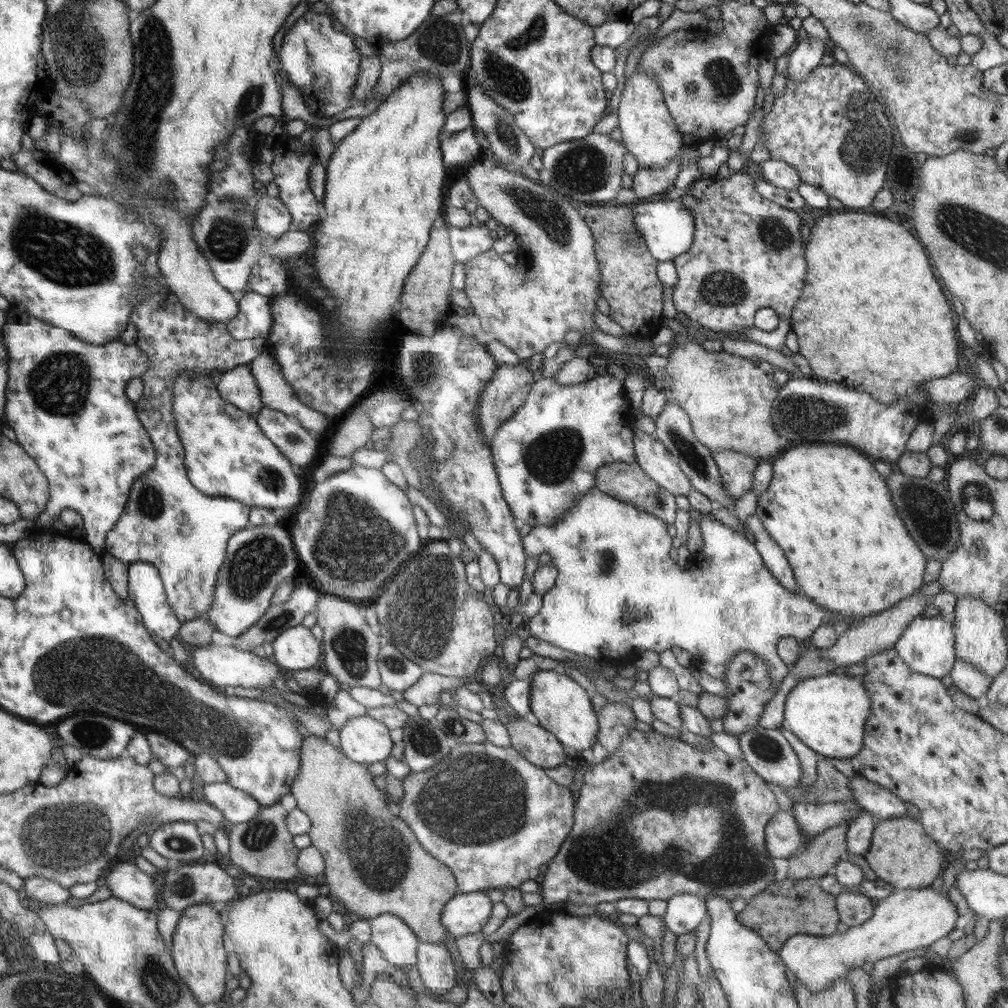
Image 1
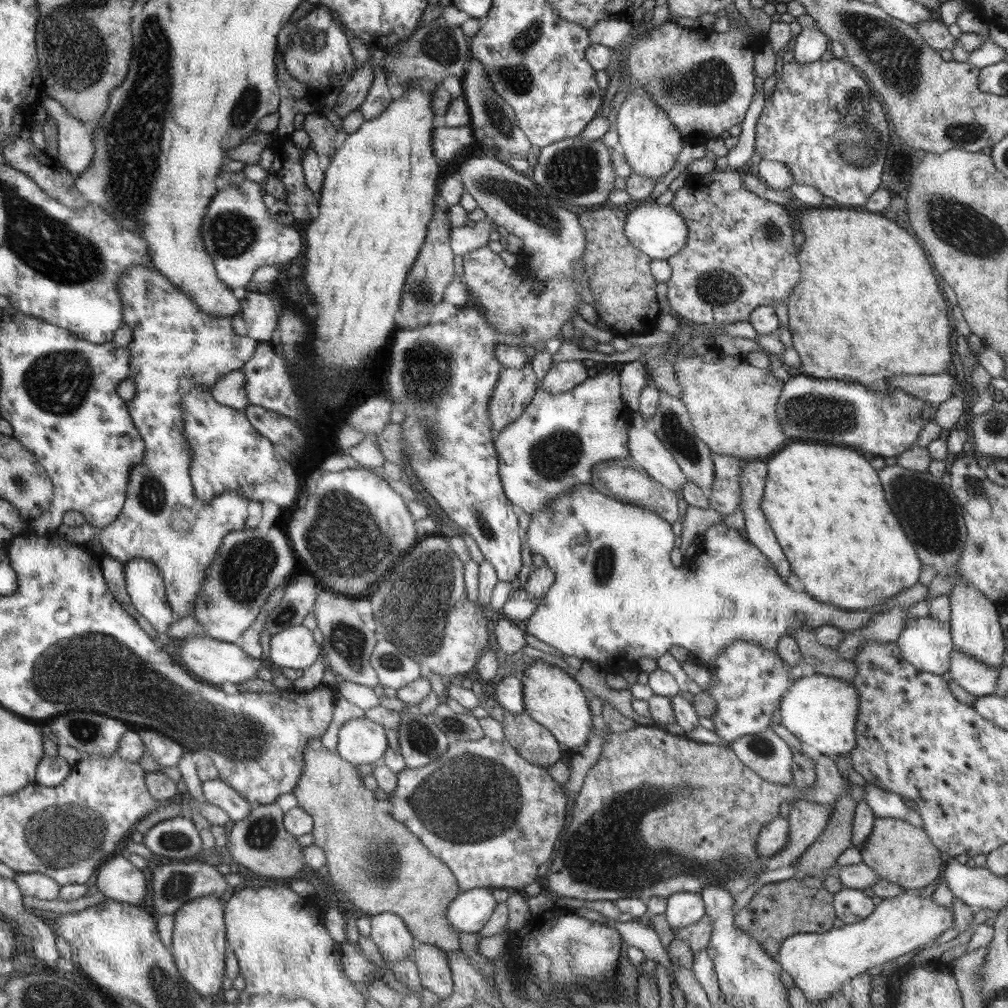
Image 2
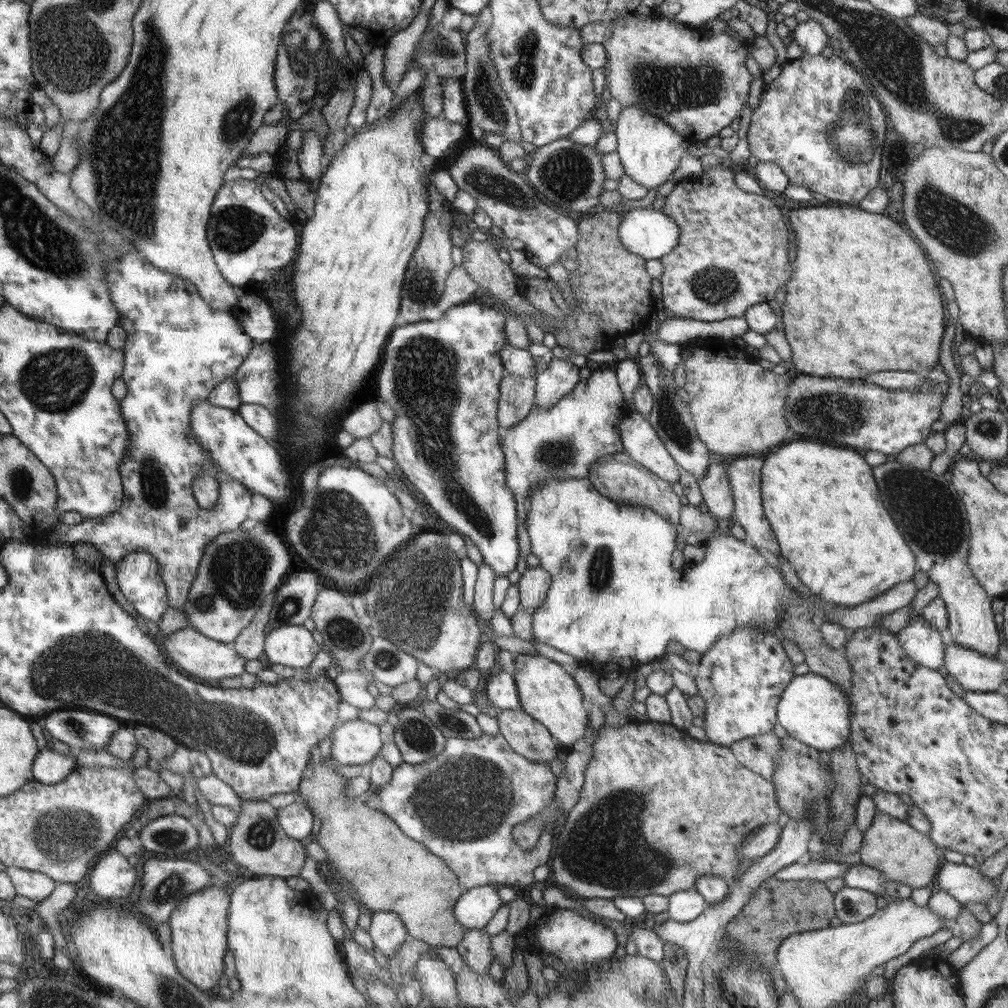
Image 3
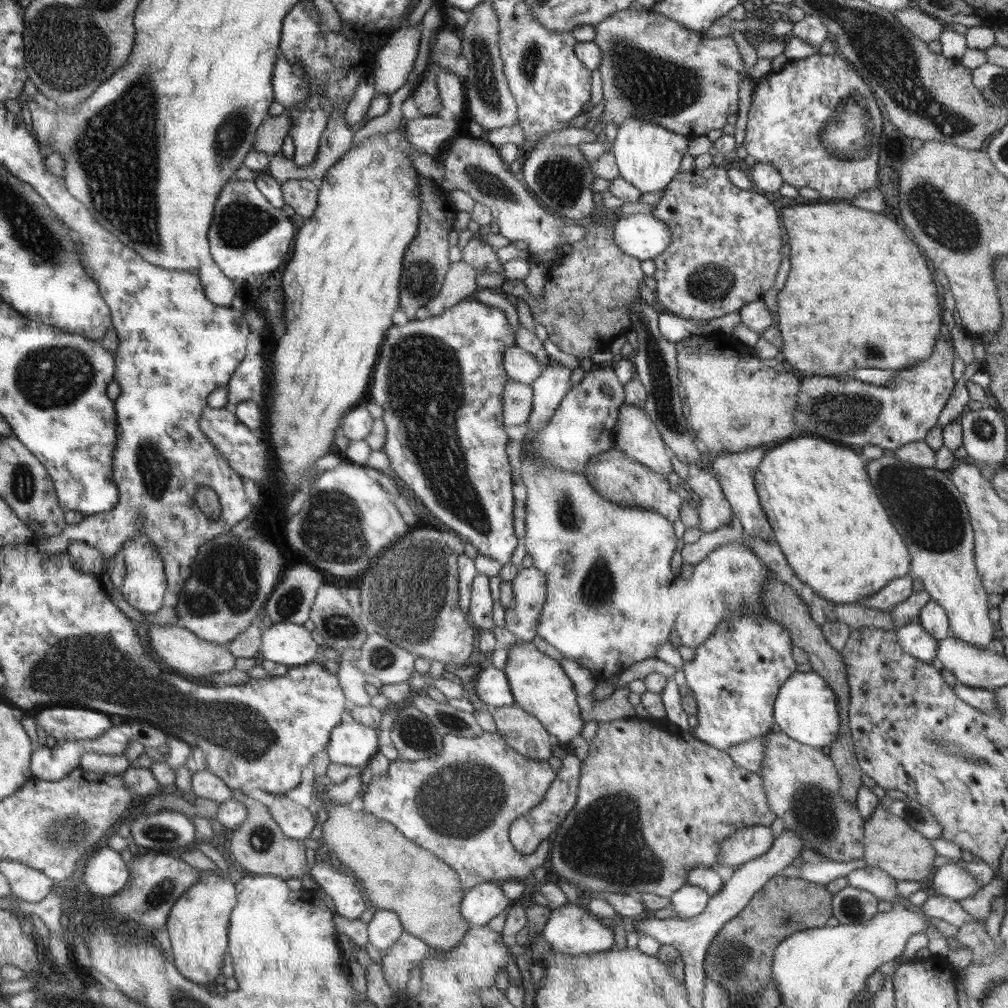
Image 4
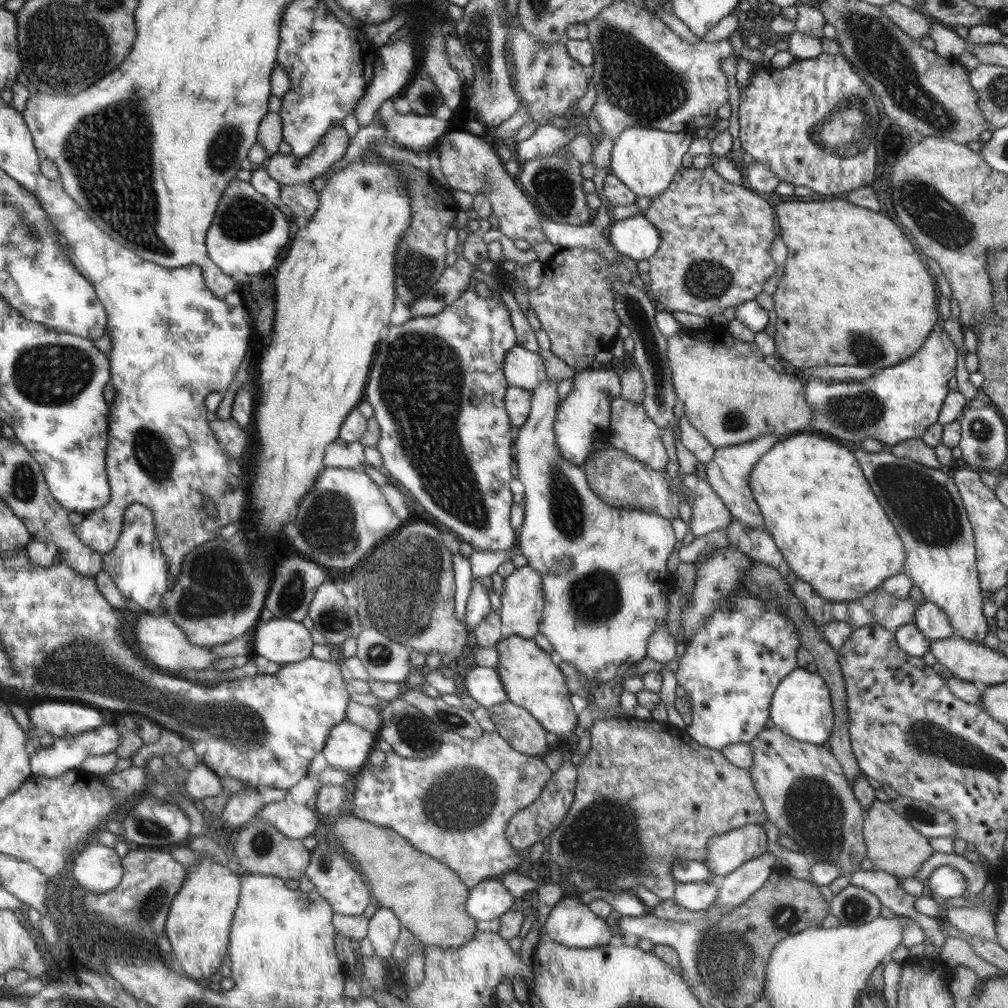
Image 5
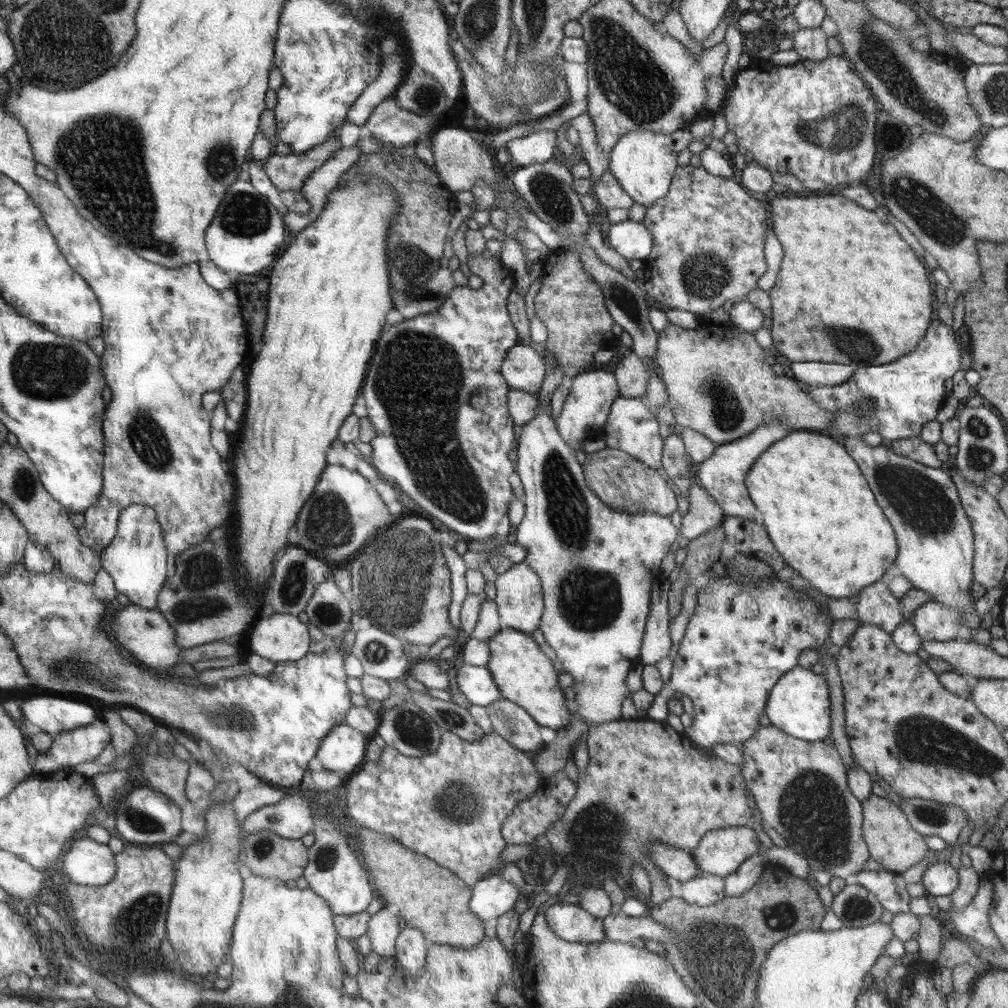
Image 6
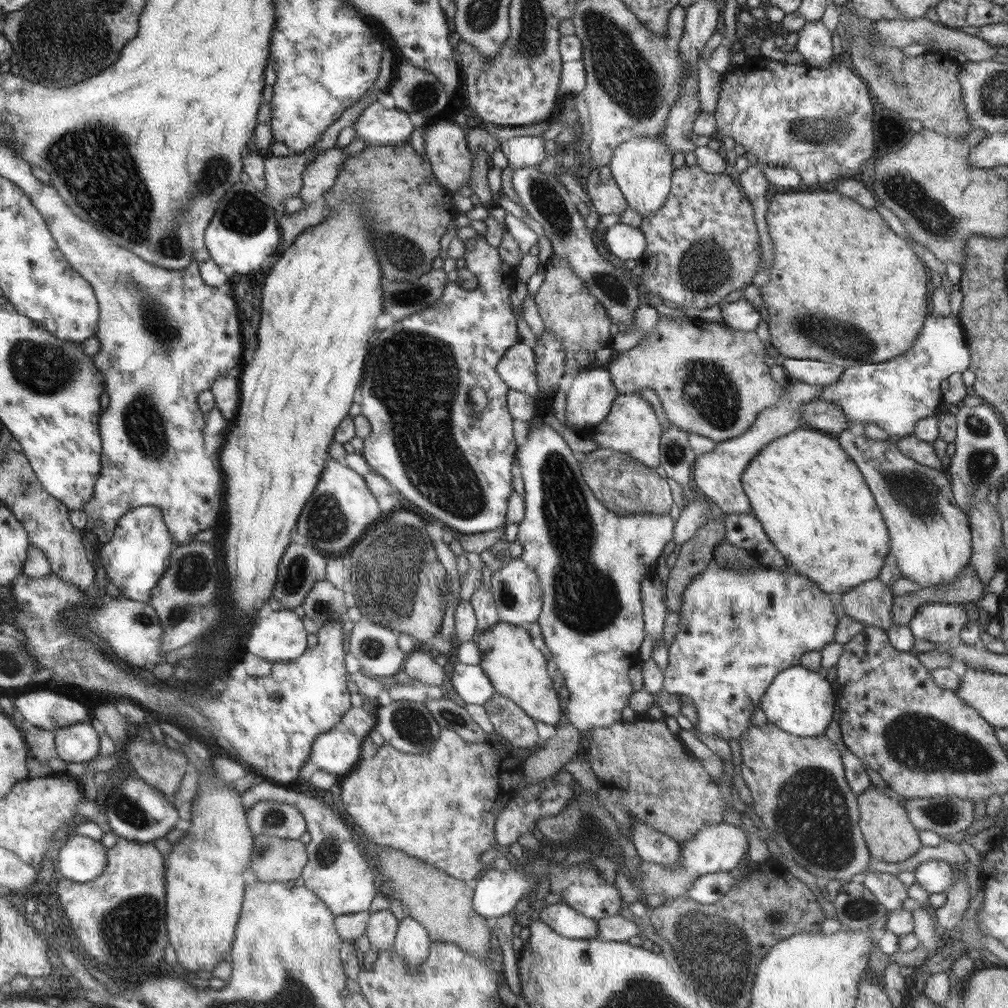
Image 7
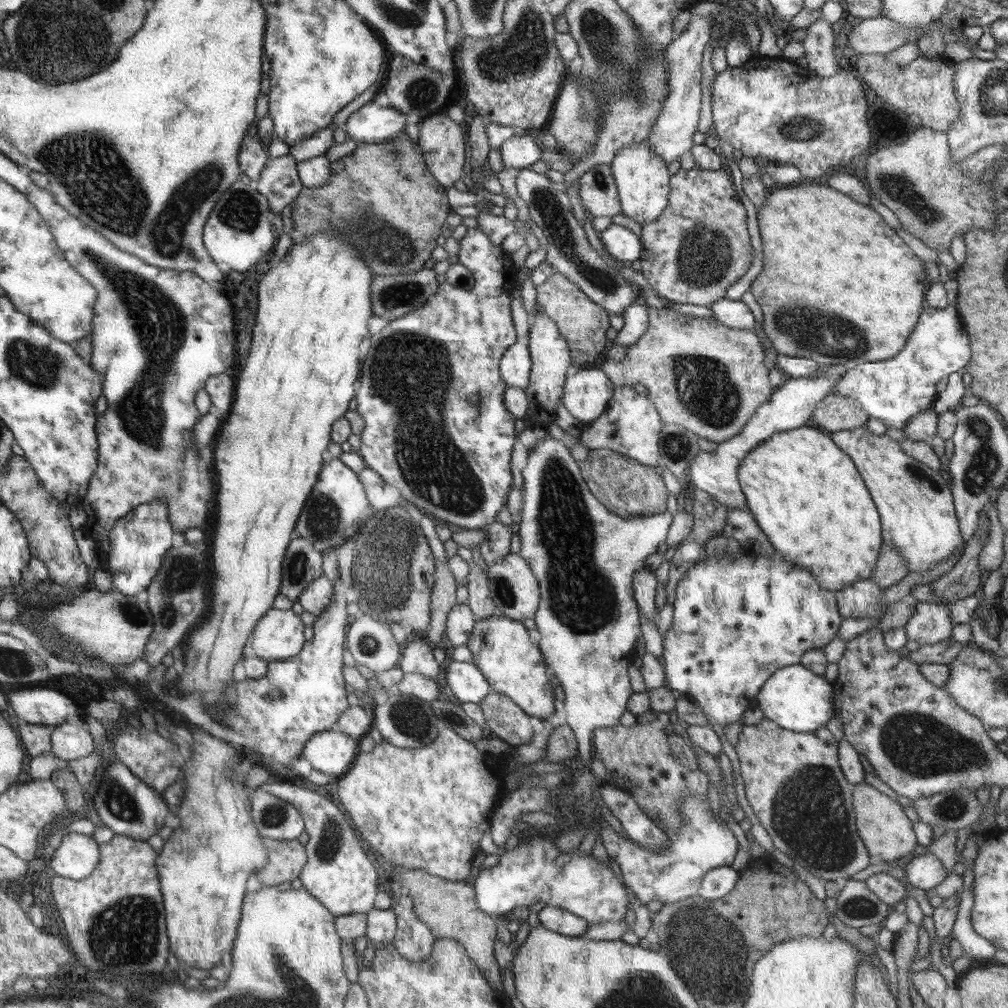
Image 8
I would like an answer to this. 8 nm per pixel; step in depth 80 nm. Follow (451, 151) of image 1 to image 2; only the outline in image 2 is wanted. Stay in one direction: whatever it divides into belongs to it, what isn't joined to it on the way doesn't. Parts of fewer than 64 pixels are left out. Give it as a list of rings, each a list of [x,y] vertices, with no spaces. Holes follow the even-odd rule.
[[[469,125],[438,127],[436,132],[434,132],[432,144],[435,148],[435,155],[446,163],[450,160],[468,158],[473,152],[472,146],[477,142],[473,131]]]

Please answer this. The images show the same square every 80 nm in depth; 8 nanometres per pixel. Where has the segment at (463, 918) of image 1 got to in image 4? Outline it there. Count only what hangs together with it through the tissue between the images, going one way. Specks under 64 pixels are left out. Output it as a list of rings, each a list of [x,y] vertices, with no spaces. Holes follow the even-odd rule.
[[[485,882],[465,891],[461,913],[472,927],[484,927],[510,906],[498,882]]]

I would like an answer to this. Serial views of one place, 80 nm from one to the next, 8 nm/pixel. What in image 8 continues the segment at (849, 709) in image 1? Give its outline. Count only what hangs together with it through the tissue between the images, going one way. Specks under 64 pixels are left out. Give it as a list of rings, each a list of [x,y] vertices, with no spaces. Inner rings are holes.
[[[800,663],[784,665],[776,670],[766,682],[763,682],[761,691],[756,696],[756,702],[764,717],[794,732],[817,731],[835,716],[832,683]]]

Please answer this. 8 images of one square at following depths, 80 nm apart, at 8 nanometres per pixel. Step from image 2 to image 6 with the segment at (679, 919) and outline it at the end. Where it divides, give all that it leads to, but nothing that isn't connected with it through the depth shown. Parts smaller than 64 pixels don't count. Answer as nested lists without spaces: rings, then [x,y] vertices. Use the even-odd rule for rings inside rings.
[[[702,873],[683,882],[680,898],[692,906],[708,907],[724,899],[725,880],[712,873]]]

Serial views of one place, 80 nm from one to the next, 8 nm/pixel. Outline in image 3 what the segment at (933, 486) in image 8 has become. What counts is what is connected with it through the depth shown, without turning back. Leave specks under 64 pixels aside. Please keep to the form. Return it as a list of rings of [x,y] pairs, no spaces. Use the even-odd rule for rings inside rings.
[[[895,457],[873,466],[872,472],[886,510],[916,557],[918,571],[926,573],[930,582],[938,587],[937,596],[947,608],[948,628],[954,642],[997,658],[1002,638],[997,633],[992,598],[968,568],[971,528],[963,500],[951,480],[946,480],[944,474],[910,466]]]

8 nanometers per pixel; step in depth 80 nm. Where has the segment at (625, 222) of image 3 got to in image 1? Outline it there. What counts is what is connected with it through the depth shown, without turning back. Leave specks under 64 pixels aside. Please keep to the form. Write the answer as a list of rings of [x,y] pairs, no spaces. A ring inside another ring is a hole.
[[[658,200],[633,205],[633,223],[635,230],[643,238],[650,254],[660,262],[671,261],[674,257],[685,253],[692,244],[694,221],[691,212],[681,203],[681,200]]]

